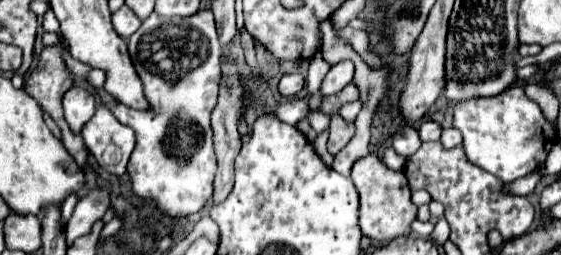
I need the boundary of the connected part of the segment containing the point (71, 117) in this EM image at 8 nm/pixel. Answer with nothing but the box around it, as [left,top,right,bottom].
[63,87,95,133]

